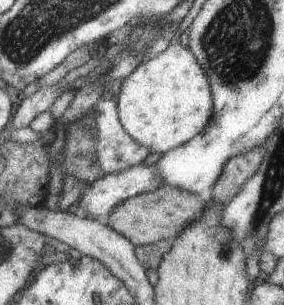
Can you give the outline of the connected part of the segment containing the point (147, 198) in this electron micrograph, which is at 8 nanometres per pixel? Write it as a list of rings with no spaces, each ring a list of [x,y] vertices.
[[[162,186],[152,192],[144,192],[136,198],[130,198],[116,206],[116,210],[110,214],[108,220],[104,220],[112,230],[116,230],[120,236],[128,238],[134,246],[150,246],[158,240],[172,240],[178,232],[188,228],[188,222],[194,220],[204,212],[206,202],[198,198],[196,194],[190,194],[180,188]]]

